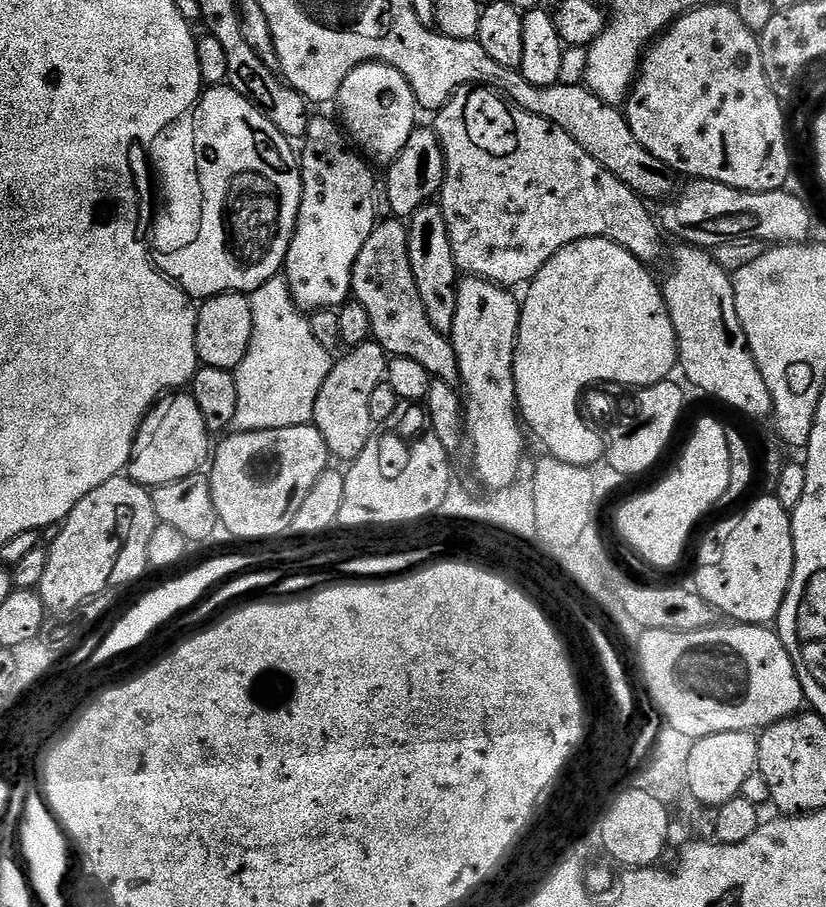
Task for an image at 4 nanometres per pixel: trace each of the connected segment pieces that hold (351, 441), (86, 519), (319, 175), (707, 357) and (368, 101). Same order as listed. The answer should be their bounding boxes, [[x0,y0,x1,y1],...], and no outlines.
[[312,342,386,462],[38,474,157,614],[282,115,378,314],[662,246,772,420],[334,64,418,166]]

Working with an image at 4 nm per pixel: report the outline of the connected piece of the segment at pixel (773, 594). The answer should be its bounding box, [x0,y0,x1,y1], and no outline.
[694,495,794,626]

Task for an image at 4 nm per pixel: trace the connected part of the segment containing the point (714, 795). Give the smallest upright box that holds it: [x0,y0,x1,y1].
[686,732,758,809]

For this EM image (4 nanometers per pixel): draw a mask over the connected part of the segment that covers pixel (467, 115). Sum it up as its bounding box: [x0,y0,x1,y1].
[434,86,662,286]

